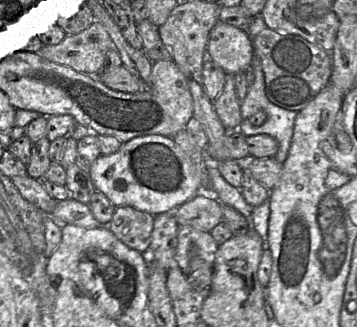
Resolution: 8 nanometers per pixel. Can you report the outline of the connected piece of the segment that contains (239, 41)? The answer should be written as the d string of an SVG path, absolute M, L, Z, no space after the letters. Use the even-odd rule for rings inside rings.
M217 21L209 32L206 48L207 58L227 75L246 71L252 64L253 46L245 28Z

